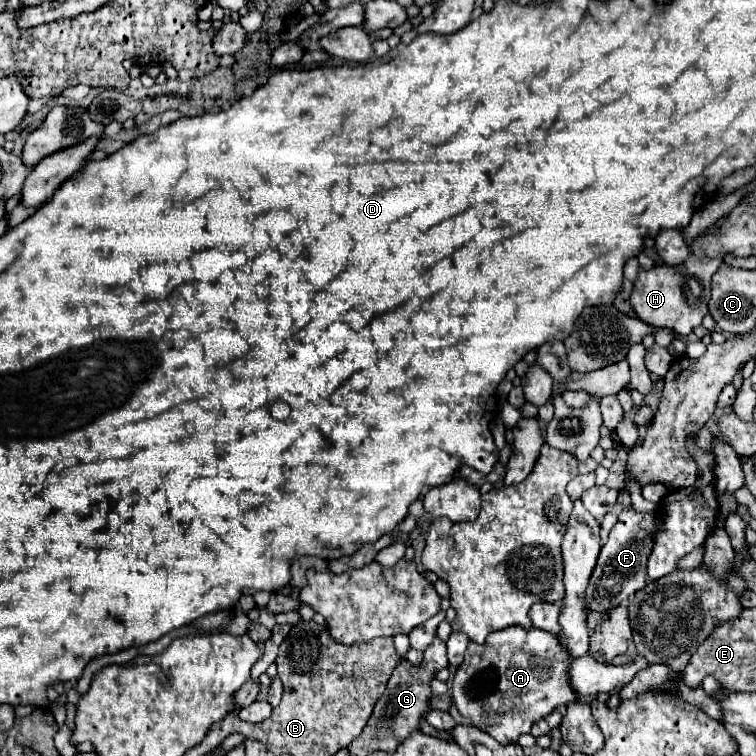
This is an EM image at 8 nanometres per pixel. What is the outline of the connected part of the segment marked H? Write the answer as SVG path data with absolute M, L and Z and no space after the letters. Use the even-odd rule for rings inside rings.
M689 259L679 267L657 265L649 271L639 269L639 277L631 293L631 305L637 317L649 325L675 331L677 335L689 335L707 315L707 303L711 299L711 277L719 265L719 259Z

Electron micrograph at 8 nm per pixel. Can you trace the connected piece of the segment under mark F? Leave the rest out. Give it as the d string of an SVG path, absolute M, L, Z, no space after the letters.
M631 505L619 513L619 521L617 521L617 525L611 529L611 533L609 533L609 537L607 537L607 543L603 545L603 549L601 549L601 553L599 553L597 565L595 565L595 569L593 569L593 575L591 575L591 579L589 579L589 587L585 589L585 609L587 609L587 611L607 613L609 609L613 609L613 607L621 605L625 599L629 599L629 595L633 595L633 593L637 593L641 587L645 587L645 577L647 577L647 559L649 559L649 551L653 551L653 523L657 523L657 513L659 513L659 509L649 511L649 513L639 513L639 511L635 511Z

